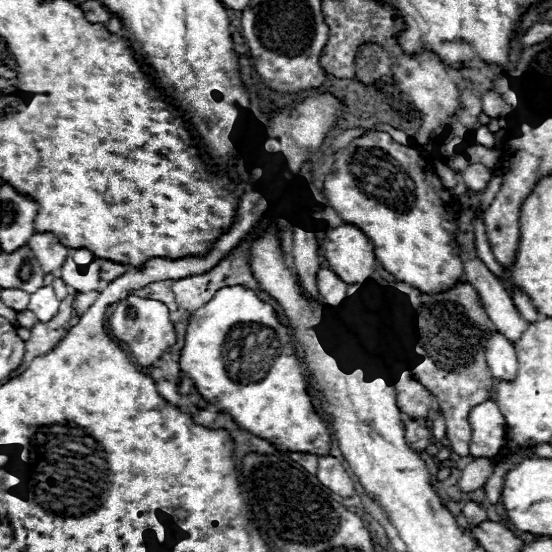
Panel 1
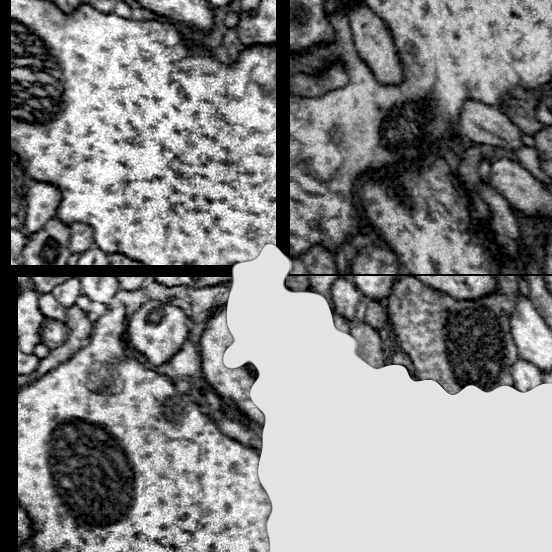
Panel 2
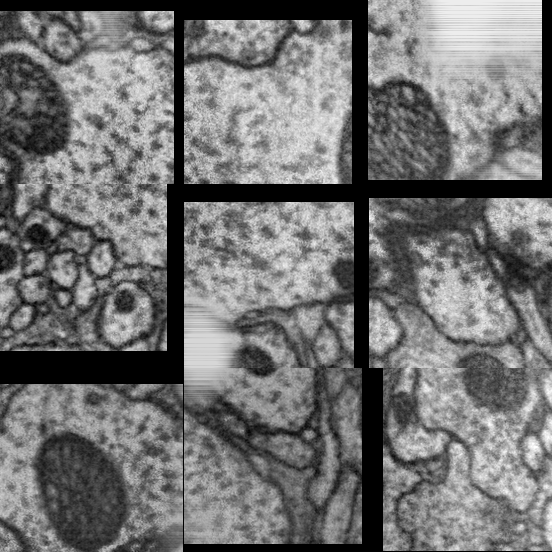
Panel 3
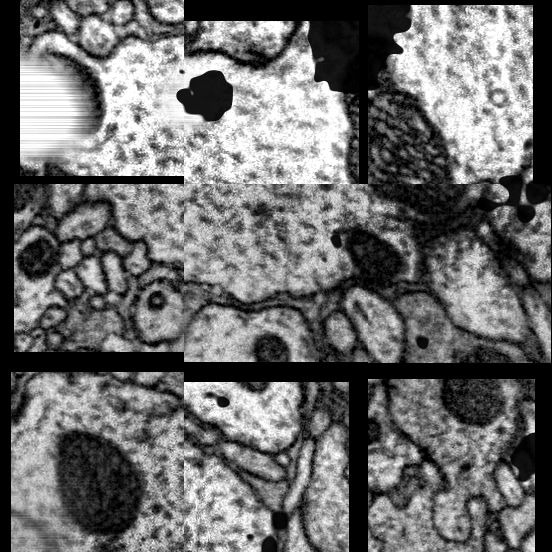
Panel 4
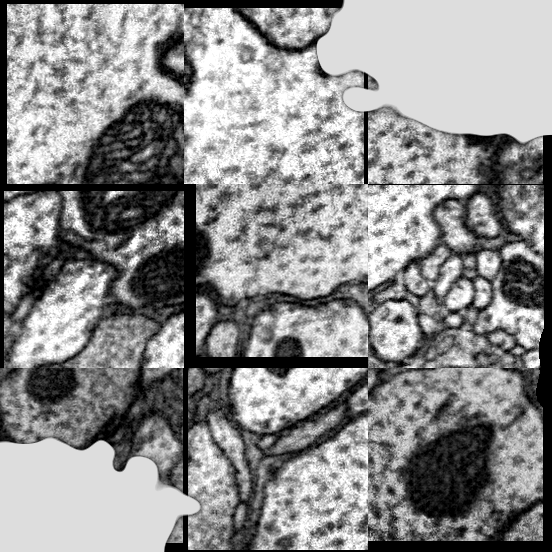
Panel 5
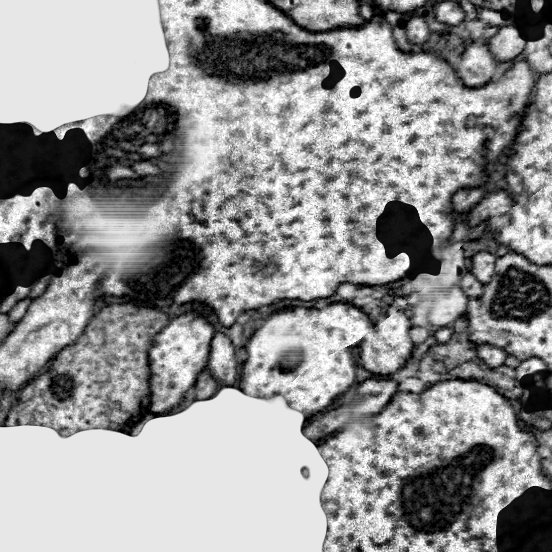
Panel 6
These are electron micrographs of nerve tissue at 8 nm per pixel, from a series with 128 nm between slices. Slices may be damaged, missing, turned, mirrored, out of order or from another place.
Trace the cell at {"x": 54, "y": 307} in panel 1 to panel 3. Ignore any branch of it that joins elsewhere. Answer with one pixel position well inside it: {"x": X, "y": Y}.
{"x": 36, "y": 261}

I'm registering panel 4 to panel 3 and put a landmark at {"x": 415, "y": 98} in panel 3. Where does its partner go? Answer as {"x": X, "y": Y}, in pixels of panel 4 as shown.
{"x": 407, "y": 107}

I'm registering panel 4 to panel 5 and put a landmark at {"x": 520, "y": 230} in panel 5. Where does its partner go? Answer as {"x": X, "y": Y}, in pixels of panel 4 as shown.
{"x": 36, "y": 212}

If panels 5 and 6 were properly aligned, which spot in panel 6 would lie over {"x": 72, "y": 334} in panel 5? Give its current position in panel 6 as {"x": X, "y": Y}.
{"x": 82, "y": 318}

